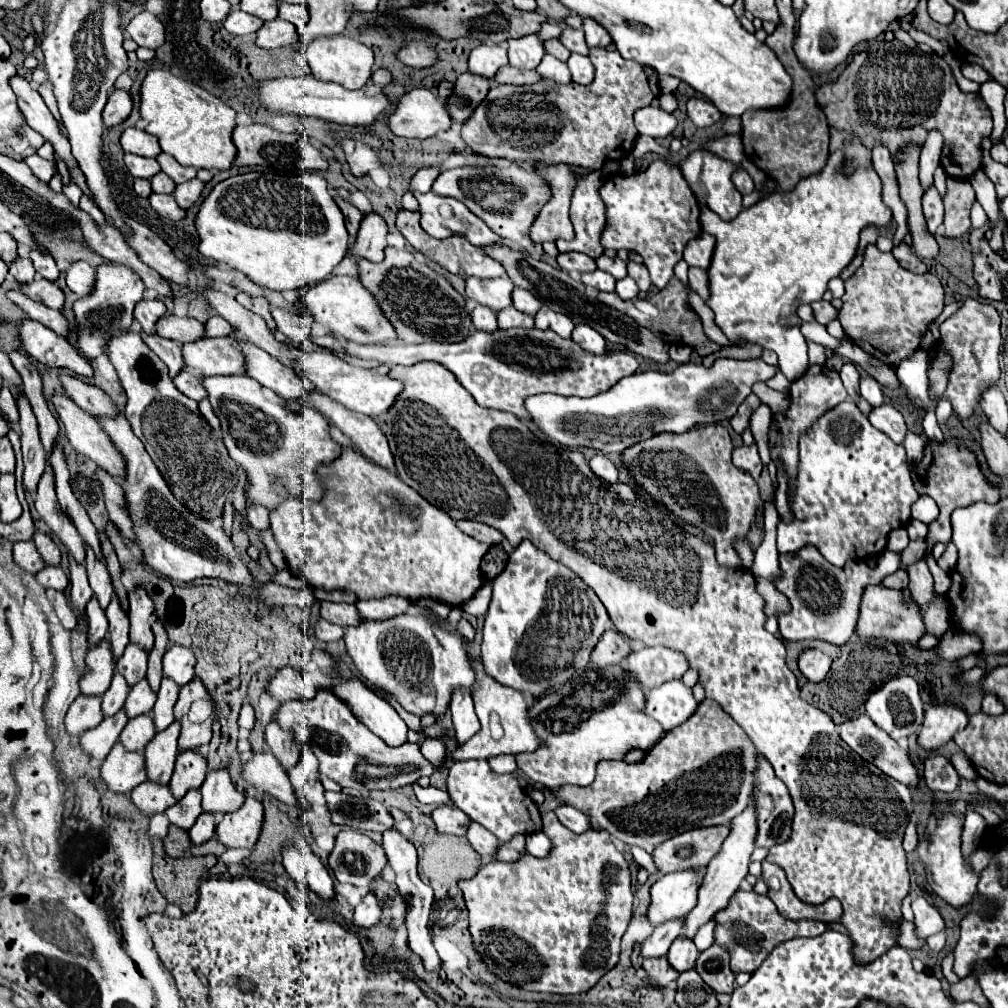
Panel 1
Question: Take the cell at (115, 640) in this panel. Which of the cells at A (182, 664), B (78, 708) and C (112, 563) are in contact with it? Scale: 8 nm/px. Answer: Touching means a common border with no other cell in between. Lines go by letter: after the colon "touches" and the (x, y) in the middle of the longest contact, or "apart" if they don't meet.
A: apart
B: apart
C: touches (119, 603)

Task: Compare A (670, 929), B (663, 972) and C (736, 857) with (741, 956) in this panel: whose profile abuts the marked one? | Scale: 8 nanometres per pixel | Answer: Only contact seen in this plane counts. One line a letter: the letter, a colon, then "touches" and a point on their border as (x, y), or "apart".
A: apart
B: apart
C: touches (727, 903)

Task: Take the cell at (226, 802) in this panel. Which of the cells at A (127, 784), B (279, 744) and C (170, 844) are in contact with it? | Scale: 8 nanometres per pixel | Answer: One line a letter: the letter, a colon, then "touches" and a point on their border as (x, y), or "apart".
A: apart
B: apart
C: apart

